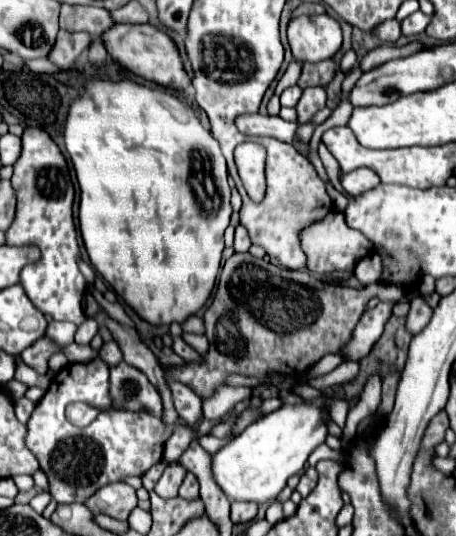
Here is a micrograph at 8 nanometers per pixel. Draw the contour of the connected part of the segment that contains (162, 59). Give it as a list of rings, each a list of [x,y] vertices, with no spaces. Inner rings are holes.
[[[114,23],[110,27],[110,31],[102,33],[100,41],[104,43],[110,57],[116,63],[120,63],[122,67],[126,67],[128,71],[132,71],[134,75],[140,75],[140,77],[154,81],[154,83],[158,83],[166,89],[172,89],[172,91],[184,91],[190,85],[190,77],[186,75],[186,71],[182,67],[182,61],[180,61],[174,41],[166,33],[154,29],[146,23],[144,25]]]

